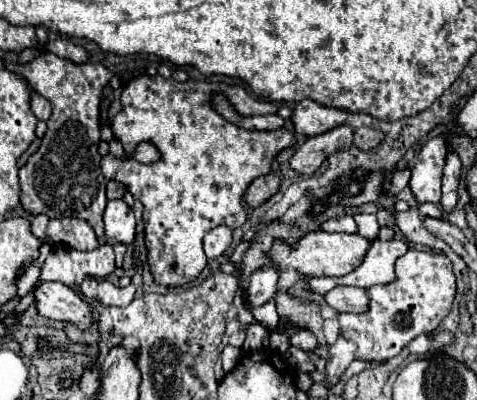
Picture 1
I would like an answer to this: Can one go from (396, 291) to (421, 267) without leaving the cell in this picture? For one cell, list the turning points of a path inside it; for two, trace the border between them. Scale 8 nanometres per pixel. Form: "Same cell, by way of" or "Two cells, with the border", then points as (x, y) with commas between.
Same cell, by way of (405, 276)

